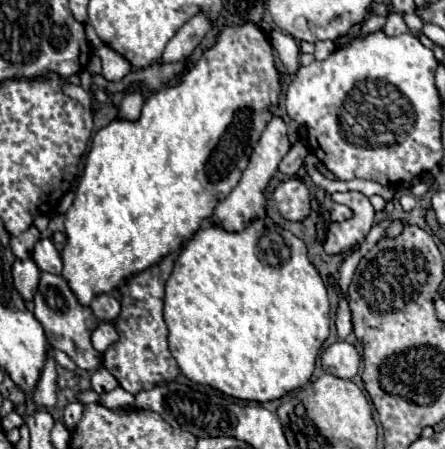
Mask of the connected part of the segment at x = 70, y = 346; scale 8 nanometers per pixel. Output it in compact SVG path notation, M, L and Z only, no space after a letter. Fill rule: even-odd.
M42 273L40 275L40 285L38 285L38 291L34 295L34 317L44 327L48 343L54 349L64 351L80 369L88 369L88 371L98 369L98 365L102 361L100 359L102 355L96 353L96 349L92 347L92 341L90 341L92 329L96 329L98 319L94 317L92 309L82 307L78 303L76 295L70 291L64 277L52 275L52 273ZM88 319L90 319L90 329L88 329ZM86 329L88 329L88 335L86 335Z

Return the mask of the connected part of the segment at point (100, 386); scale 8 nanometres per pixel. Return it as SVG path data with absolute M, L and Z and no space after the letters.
M98 369L94 375L92 375L92 389L96 393L102 393L106 389L116 389L118 387L118 381L116 377L112 377L106 369Z

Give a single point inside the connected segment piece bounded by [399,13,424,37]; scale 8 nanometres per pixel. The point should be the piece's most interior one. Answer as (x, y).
(415, 24)

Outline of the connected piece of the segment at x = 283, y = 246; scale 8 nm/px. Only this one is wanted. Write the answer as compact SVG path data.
M262 217L262 219L250 221L250 225L244 231L238 231L238 233L230 233L230 231L222 229L220 225L208 225L208 227L202 227L194 233L194 237L178 253L178 259L174 261L172 275L166 281L164 319L166 319L168 331L170 331L170 335L168 335L170 353L176 359L180 371L190 381L210 385L210 387L214 387L214 389L230 395L230 397L236 397L236 399L264 403L264 401L280 399L284 393L292 391L292 389L298 389L298 387L302 387L310 381L318 351L324 345L324 341L328 337L328 331L330 331L330 301L328 301L328 295L326 295L324 281L320 279L316 267L308 259L308 251L306 251L304 241L298 239L296 235L292 235L288 229L278 227L272 219Z

